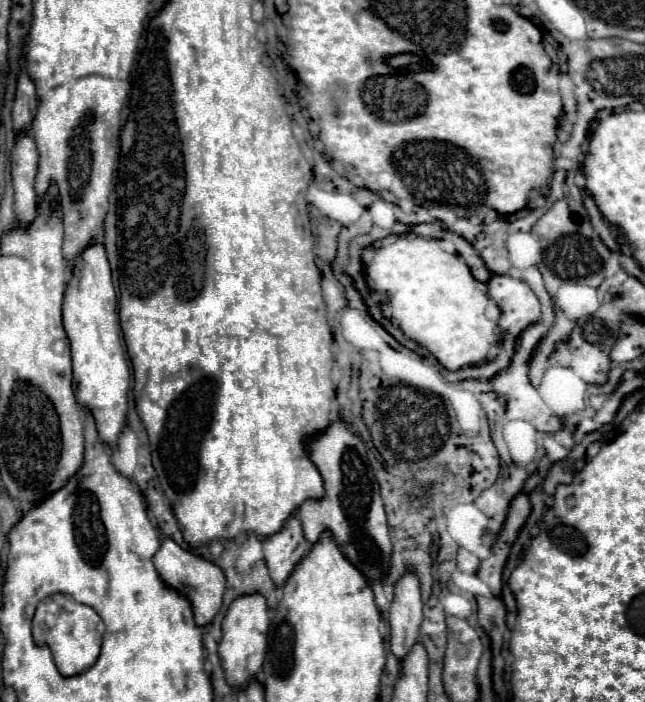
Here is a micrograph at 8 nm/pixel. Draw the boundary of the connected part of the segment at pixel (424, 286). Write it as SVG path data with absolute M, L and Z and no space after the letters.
M404 235L382 239L374 245L374 257L364 265L368 287L374 291L384 291L388 295L388 305L392 311L392 319L400 325L400 329L422 347L426 347L446 369L456 371L468 365L480 365L488 359L488 353L500 341L500 333L496 333L494 321L490 321L484 311L490 301L488 287L478 283L464 259L456 253L448 253L438 247L436 239L414 237L408 239Z

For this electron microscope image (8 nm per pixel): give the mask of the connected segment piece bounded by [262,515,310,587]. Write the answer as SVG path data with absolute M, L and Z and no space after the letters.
M294 515L288 519L288 527L284 527L280 535L272 535L272 539L264 539L262 547L266 567L276 587L282 587L310 553L308 543L304 543L304 531L300 531L300 521Z

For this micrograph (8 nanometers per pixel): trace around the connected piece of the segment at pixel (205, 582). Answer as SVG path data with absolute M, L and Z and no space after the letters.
M168 537L164 539L162 547L154 555L154 565L156 565L156 571L158 571L160 579L162 579L162 583L168 589L174 589L176 593L180 593L184 599L190 601L196 625L198 627L210 625L212 619L214 619L214 615L218 613L218 609L222 605L222 595L224 595L224 589L226 589L224 573L212 561L206 561L206 559L194 555L192 551L182 549L180 545L176 545Z

